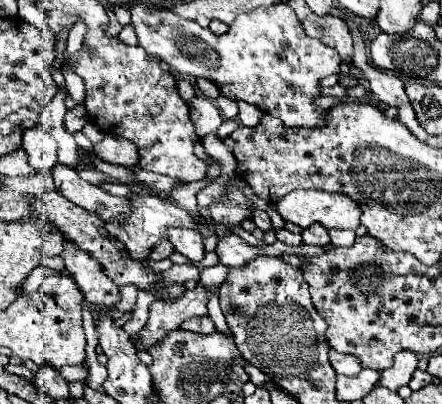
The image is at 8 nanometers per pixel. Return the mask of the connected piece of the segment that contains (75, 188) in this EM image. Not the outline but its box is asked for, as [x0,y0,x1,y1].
[52,164,130,220]

